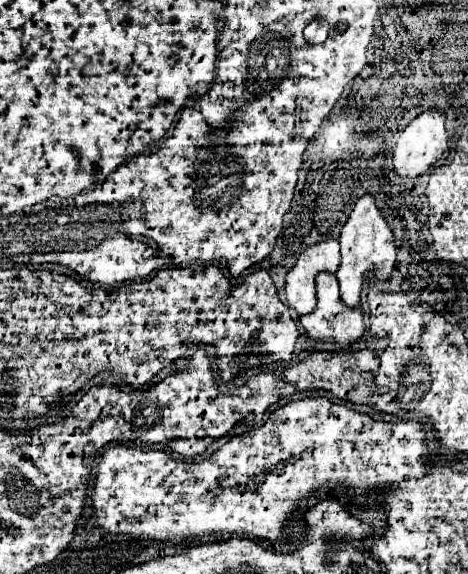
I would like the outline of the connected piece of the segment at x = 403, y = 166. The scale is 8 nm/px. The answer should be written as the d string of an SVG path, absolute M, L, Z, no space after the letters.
M436 109L424 111L402 131L394 149L394 171L404 179L416 179L424 175L432 165L446 159L448 155L450 155L450 145L448 145L448 133L444 127L444 115Z

